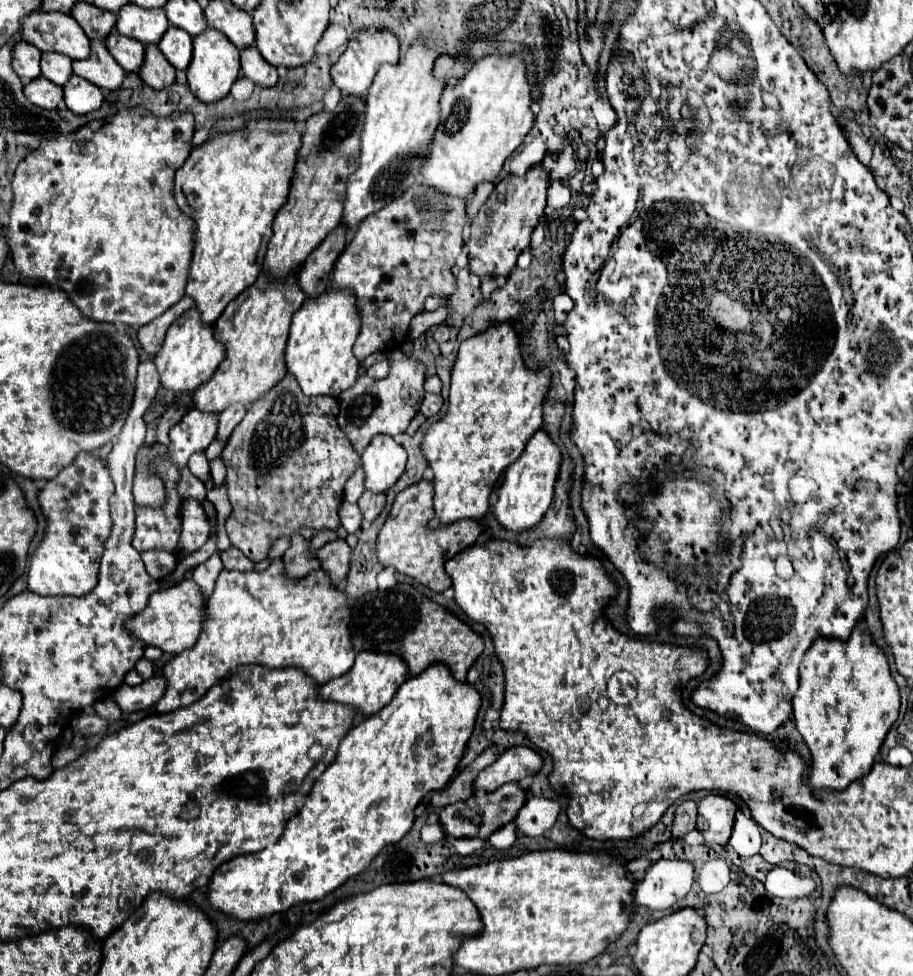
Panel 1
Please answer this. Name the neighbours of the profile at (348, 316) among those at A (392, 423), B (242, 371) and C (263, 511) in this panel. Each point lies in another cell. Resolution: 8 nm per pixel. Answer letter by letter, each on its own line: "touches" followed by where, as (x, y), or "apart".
A: touches (347, 388)
B: touches (288, 336)
C: touches (304, 393)

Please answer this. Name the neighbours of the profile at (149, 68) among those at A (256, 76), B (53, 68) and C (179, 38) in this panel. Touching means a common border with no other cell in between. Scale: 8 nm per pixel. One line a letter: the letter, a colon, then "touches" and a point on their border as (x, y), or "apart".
A: apart
B: apart
C: touches (165, 58)

